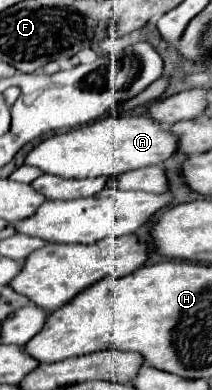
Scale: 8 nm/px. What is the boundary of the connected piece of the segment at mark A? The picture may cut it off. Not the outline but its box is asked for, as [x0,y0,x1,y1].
[24,115,176,179]

